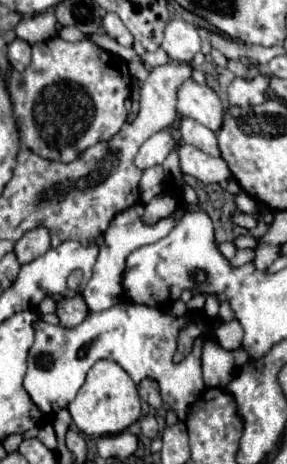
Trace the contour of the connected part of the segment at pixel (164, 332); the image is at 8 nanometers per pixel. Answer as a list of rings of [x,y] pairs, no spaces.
[[[118,303],[108,311],[90,313],[84,323],[72,329],[36,321],[34,345],[28,353],[28,371],[22,387],[42,413],[58,413],[60,409],[66,409],[68,403],[76,397],[88,369],[100,359],[110,359],[116,361],[132,377],[134,383],[140,383],[144,377],[156,379],[160,385],[164,409],[176,411],[178,419],[184,421],[188,415],[188,407],[196,401],[198,393],[204,391],[200,367],[204,345],[202,339],[194,341],[194,347],[184,361],[172,361],[178,331],[186,325],[188,317],[172,317],[160,309],[138,303]]]

